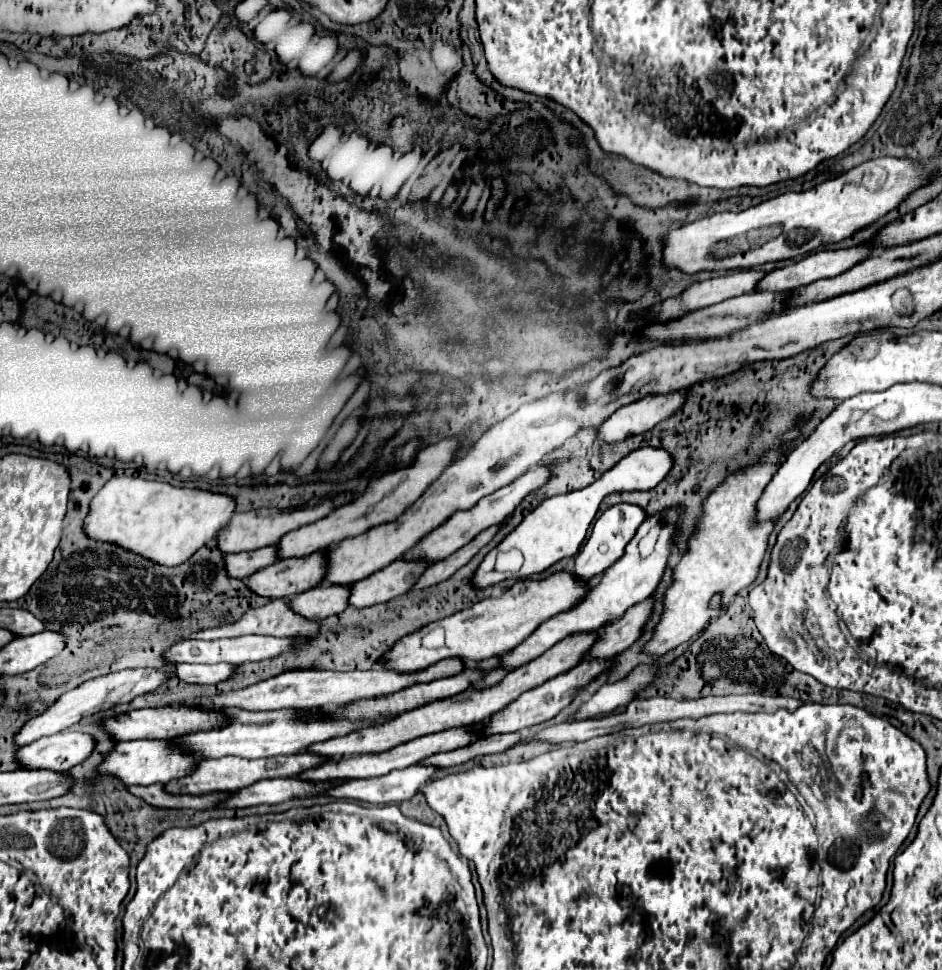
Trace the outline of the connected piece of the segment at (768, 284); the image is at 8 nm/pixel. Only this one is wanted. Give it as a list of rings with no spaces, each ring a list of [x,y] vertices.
[[[824,249],[816,251],[802,261],[794,261],[782,269],[774,269],[766,273],[758,283],[756,291],[788,291],[802,285],[808,285],[818,279],[836,277],[838,273],[844,273],[858,261],[866,259],[868,253],[864,249]]]

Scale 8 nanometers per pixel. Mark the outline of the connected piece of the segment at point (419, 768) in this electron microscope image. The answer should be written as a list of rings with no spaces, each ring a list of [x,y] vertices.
[[[416,763],[382,777],[352,779],[348,785],[344,785],[344,789],[336,789],[336,793],[328,795],[334,799],[360,799],[374,805],[402,803],[412,799],[416,791],[438,773],[438,769],[440,767]]]

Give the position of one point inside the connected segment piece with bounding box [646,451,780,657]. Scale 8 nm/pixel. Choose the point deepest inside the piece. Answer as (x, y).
(714, 563)

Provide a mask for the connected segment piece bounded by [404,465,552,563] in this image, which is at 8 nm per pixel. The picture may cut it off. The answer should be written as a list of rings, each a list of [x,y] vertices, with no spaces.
[[[538,465],[536,469],[530,469],[528,473],[524,473],[524,477],[518,477],[512,485],[506,485],[504,489],[498,489],[496,493],[480,499],[472,509],[468,511],[456,511],[448,521],[444,521],[444,525],[436,527],[432,533],[428,533],[416,547],[412,547],[404,557],[406,559],[426,559],[430,563],[440,561],[448,555],[452,555],[456,549],[460,549],[462,545],[466,545],[468,541],[472,541],[480,531],[488,529],[490,525],[500,523],[502,519],[506,519],[508,515],[514,513],[514,509],[536,489],[544,487],[552,477],[552,469],[548,465]]]

